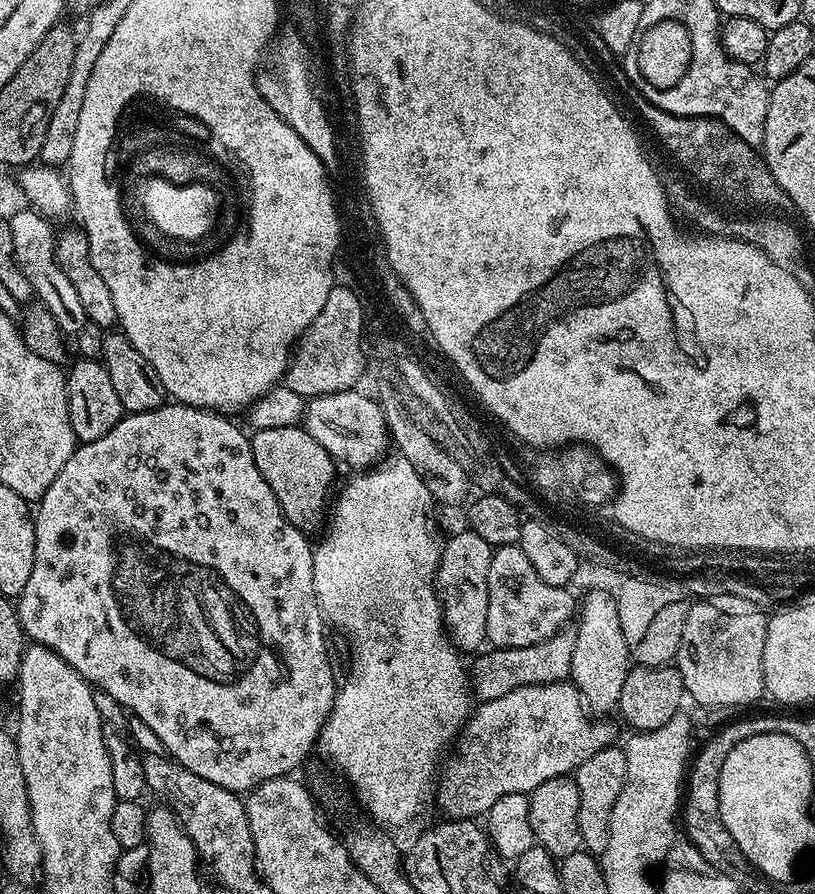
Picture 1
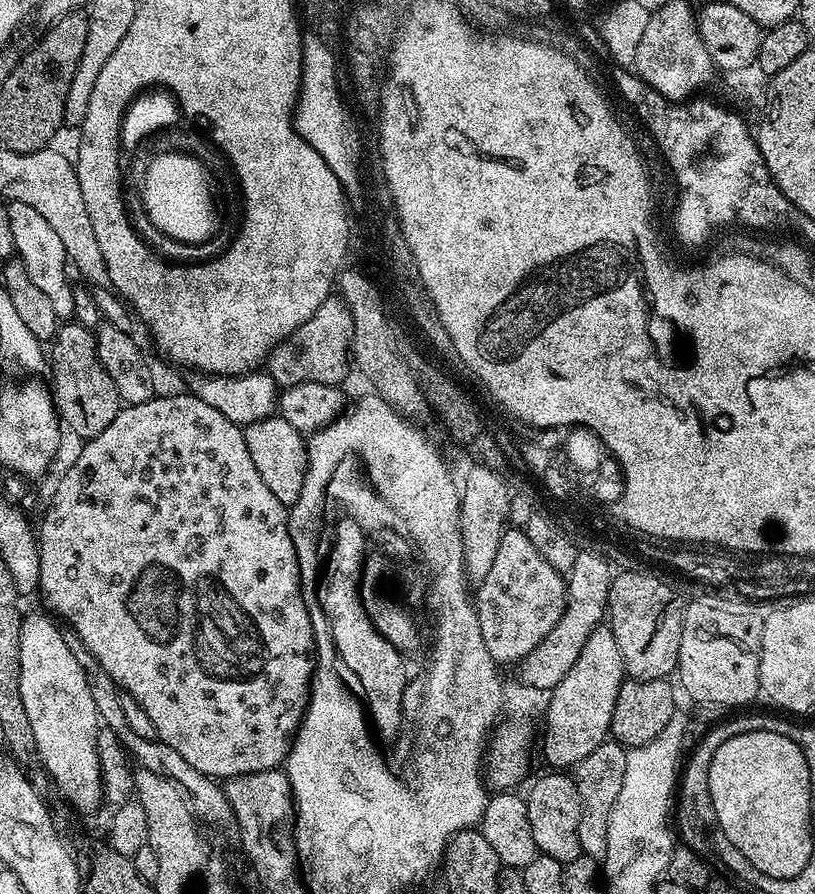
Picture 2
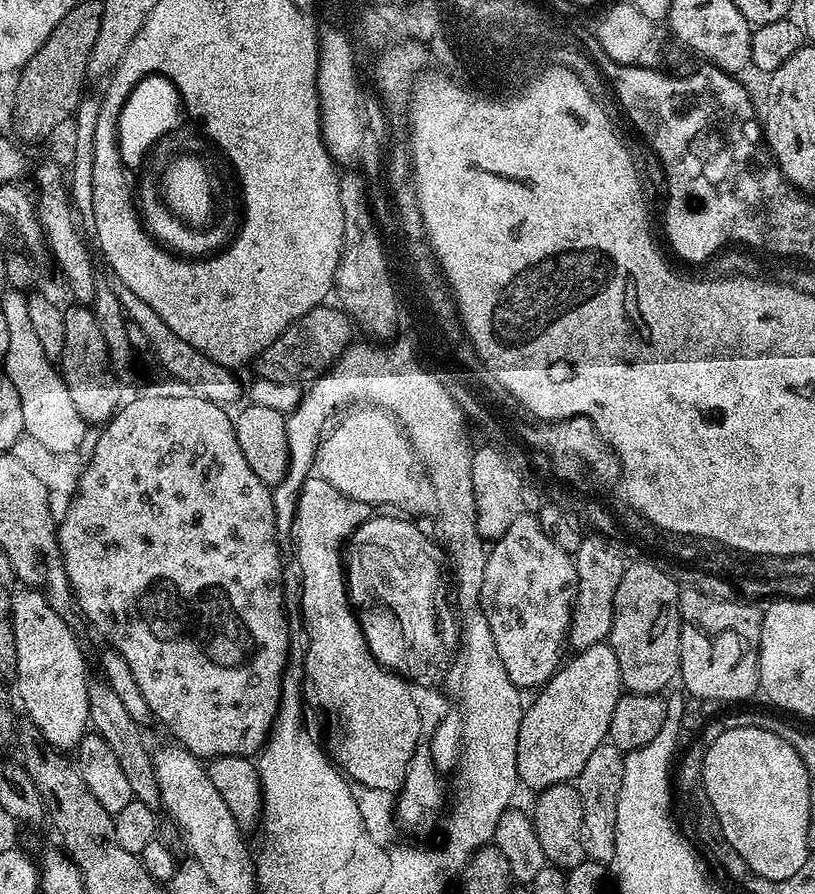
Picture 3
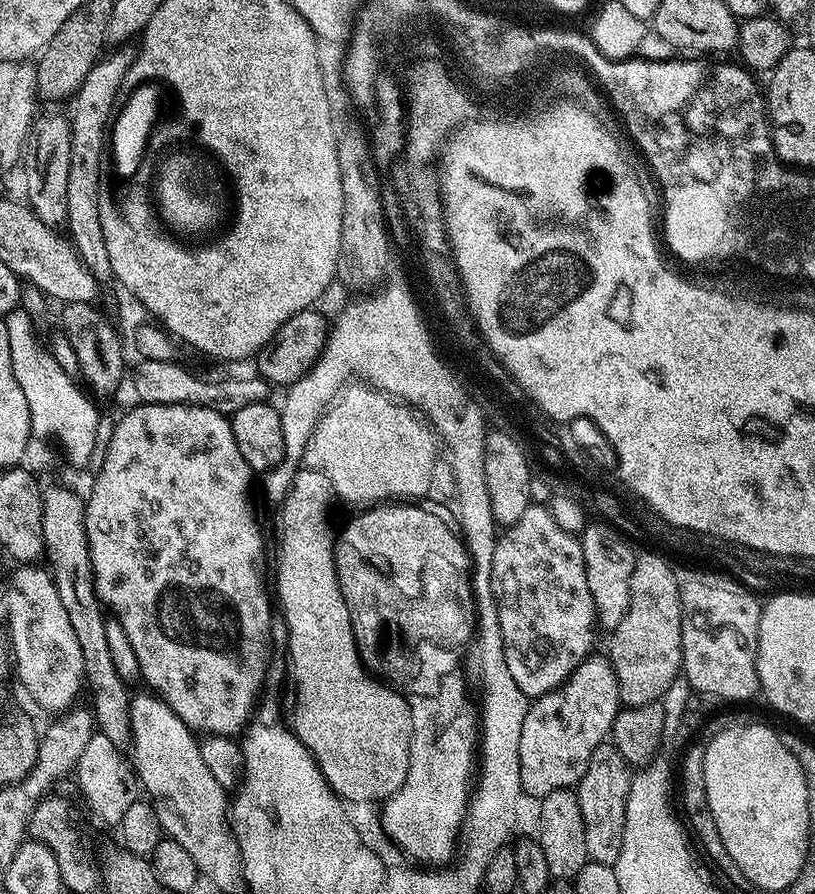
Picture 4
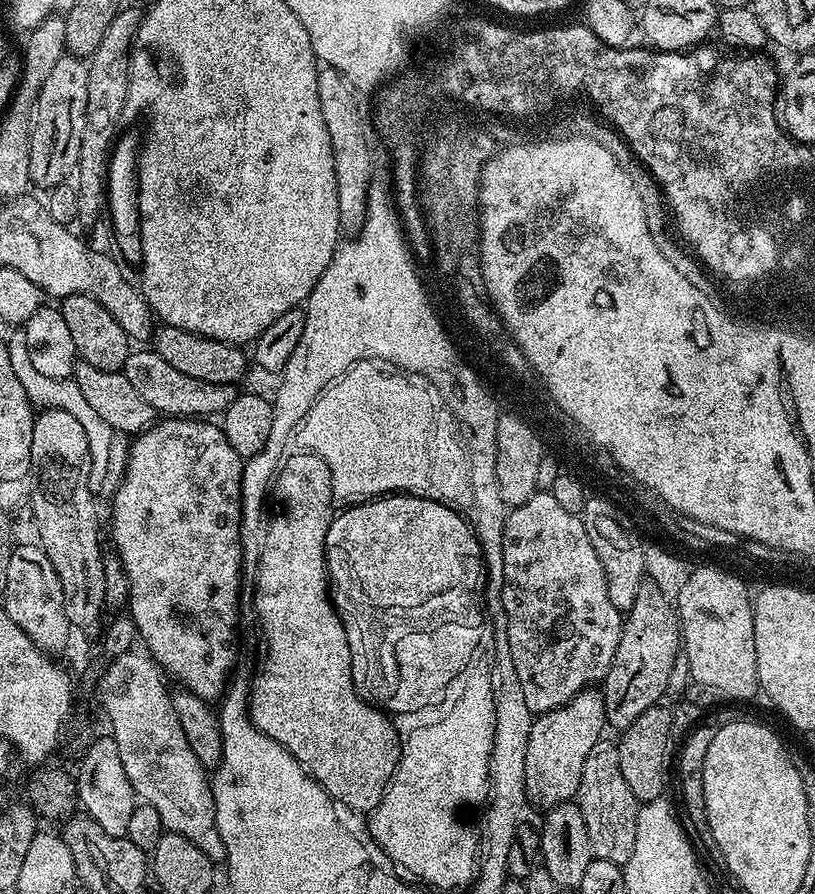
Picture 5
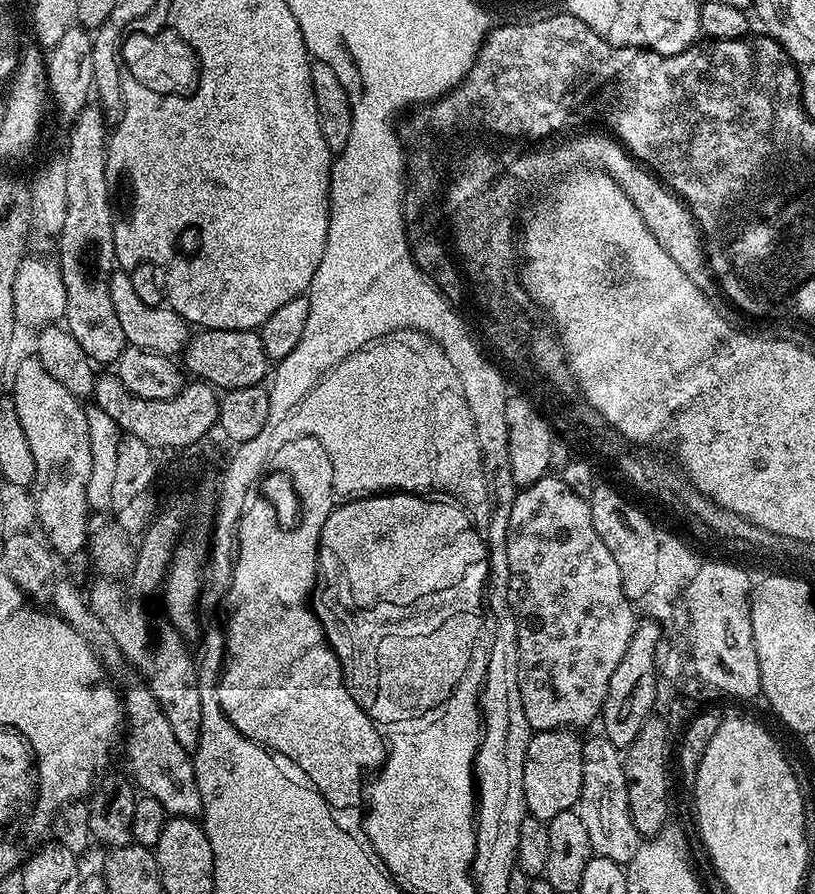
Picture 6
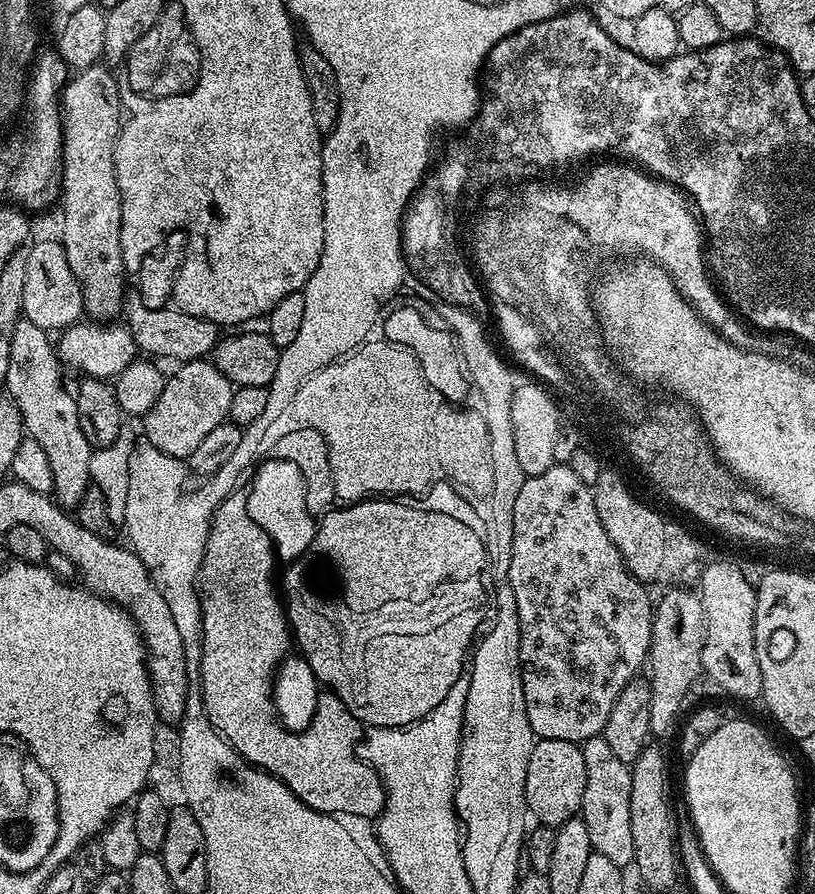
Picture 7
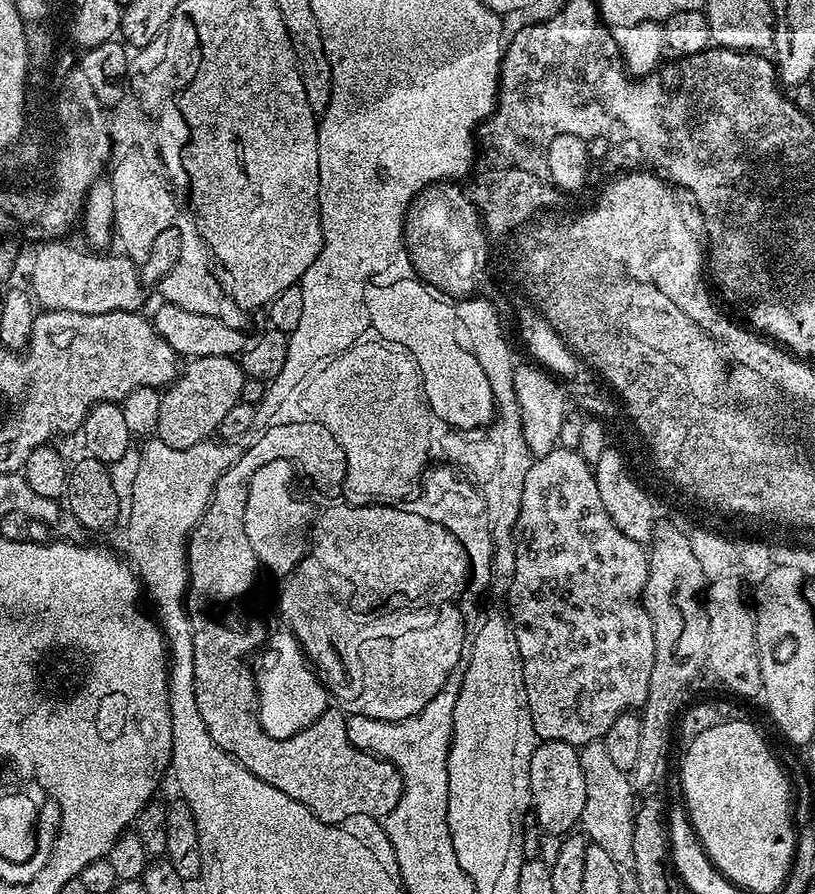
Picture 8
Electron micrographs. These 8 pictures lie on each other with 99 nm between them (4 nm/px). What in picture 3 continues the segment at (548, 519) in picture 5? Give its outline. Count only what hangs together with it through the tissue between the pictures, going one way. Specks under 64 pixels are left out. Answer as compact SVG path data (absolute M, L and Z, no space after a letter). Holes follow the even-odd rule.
M522 514L514 518L510 530L506 530L506 534L491 545L486 570L482 574L482 610L486 622L490 624L498 658L502 658L502 666L506 666L506 674L510 674L510 682L514 682L516 688L539 689L561 668L568 628L572 625L572 608L576 605L577 586L578 574L573 553L562 550L562 546L554 543L546 530L542 530L535 515Z

